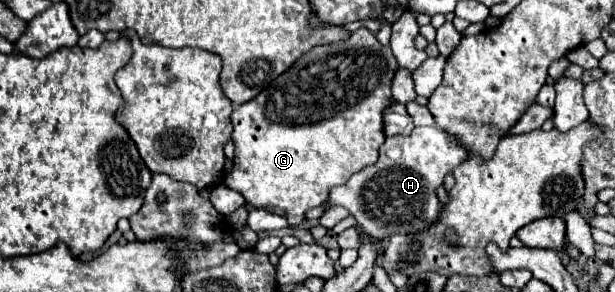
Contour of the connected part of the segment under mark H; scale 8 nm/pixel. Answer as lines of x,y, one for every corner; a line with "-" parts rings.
436,126
414,128
410,136
386,138
380,146
380,158
376,164
362,168
346,184
332,188
330,206
346,208
356,218
358,226
376,240
428,230
440,220
444,210
436,190
466,158
468,150
456,136

